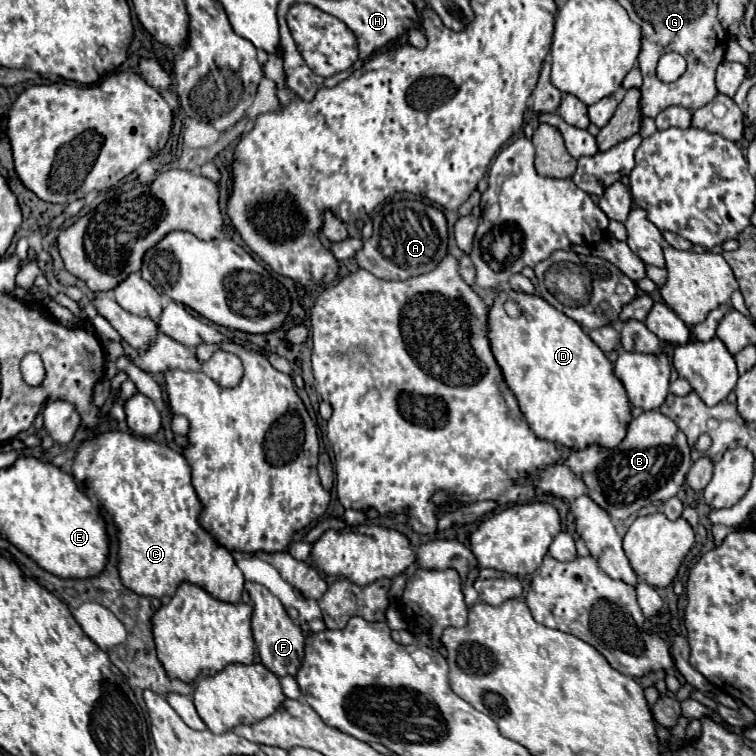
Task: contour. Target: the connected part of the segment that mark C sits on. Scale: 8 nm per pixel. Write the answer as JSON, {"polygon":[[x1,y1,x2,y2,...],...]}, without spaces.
{"polygon":[[108,431,102,435,92,435,88,441,84,441,78,447,72,475,82,487,82,491,86,491,88,495,90,489,94,491,94,495,112,515,118,527,118,539,120,539,118,569,124,587,144,597,172,597,176,587,182,581,188,581,206,589,212,597,220,601,226,603,240,601,244,591,244,575,236,567,230,551,224,545,220,545,208,529,200,525,198,519,204,507,192,487,190,465,180,451,174,451,168,445,160,445,152,439,136,437,132,433]]}

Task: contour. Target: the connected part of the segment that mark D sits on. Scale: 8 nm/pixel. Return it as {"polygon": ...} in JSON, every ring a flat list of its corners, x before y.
{"polygon":[[498,291,488,311,486,337,526,423,536,437,570,449,584,449,592,443,614,449,624,439,630,403,624,385,614,377,612,363,576,321,552,309,538,295,516,293,520,317,508,317,504,303,512,295,512,291]]}

